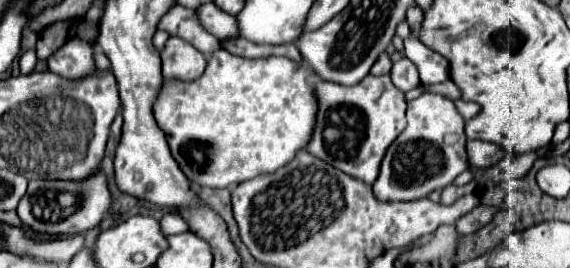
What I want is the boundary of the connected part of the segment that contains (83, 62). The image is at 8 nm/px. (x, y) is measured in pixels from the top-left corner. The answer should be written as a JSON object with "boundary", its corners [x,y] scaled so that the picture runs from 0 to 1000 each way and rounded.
{"boundary":[[[142,138],[121,146],[96,205],[82,220],[86,265],[100,272],[111,295],[135,302],[167,272],[167,160]]]}

